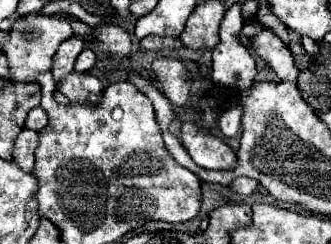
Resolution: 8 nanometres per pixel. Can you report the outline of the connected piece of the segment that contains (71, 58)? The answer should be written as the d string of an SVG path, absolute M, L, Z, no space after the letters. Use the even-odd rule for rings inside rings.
M70 37L58 47L58 51L54 55L54 65L52 65L52 73L54 73L56 83L64 75L74 71L74 63L76 63L82 49L84 49L84 39L80 39L80 37Z

